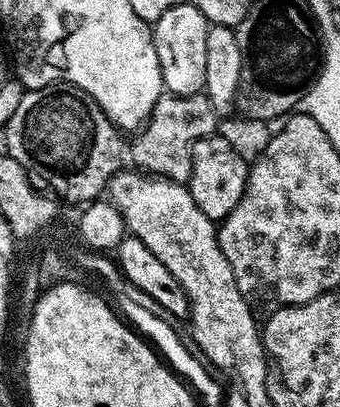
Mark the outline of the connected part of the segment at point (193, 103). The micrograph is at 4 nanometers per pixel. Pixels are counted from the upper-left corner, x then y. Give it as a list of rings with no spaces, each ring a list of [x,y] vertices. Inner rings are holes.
[[[163,92],[156,100],[145,126],[137,131],[138,139],[132,142],[132,158],[134,154],[135,162],[133,165],[159,178],[189,183],[196,144],[211,137],[217,131],[214,129],[217,128],[218,122],[219,115],[214,113],[205,93],[180,96]]]

